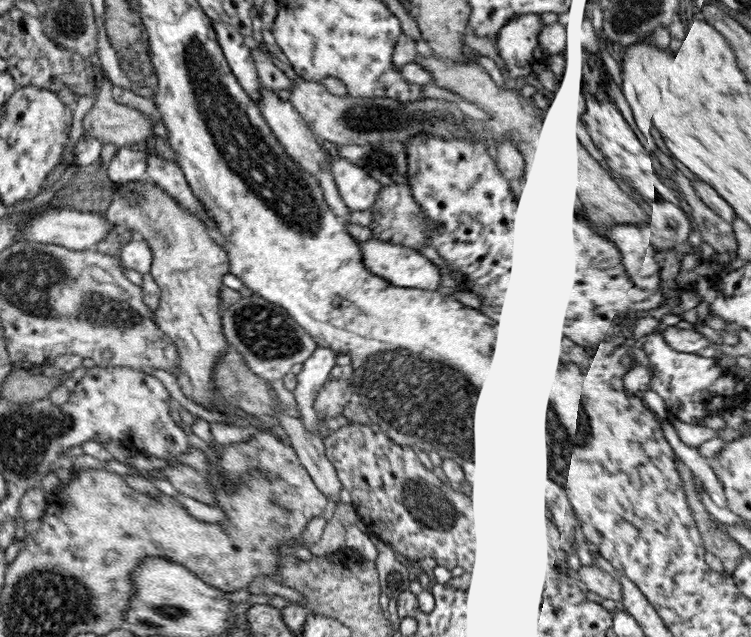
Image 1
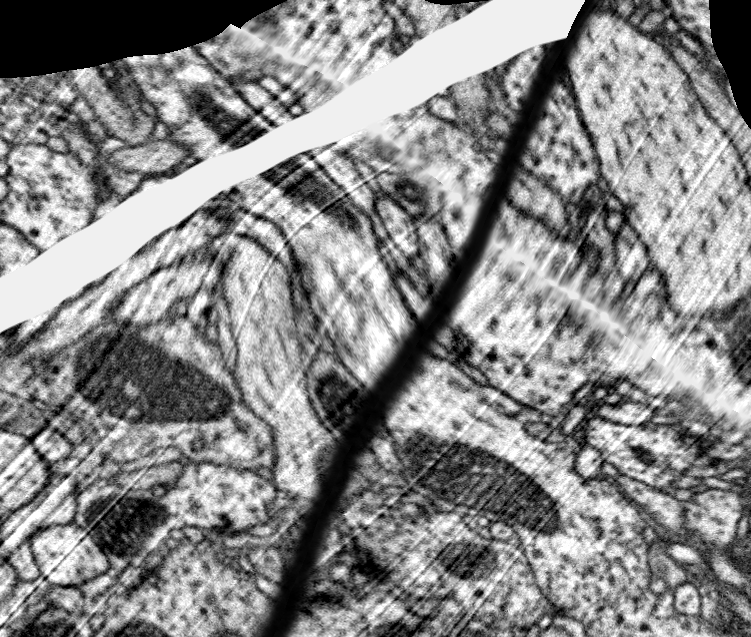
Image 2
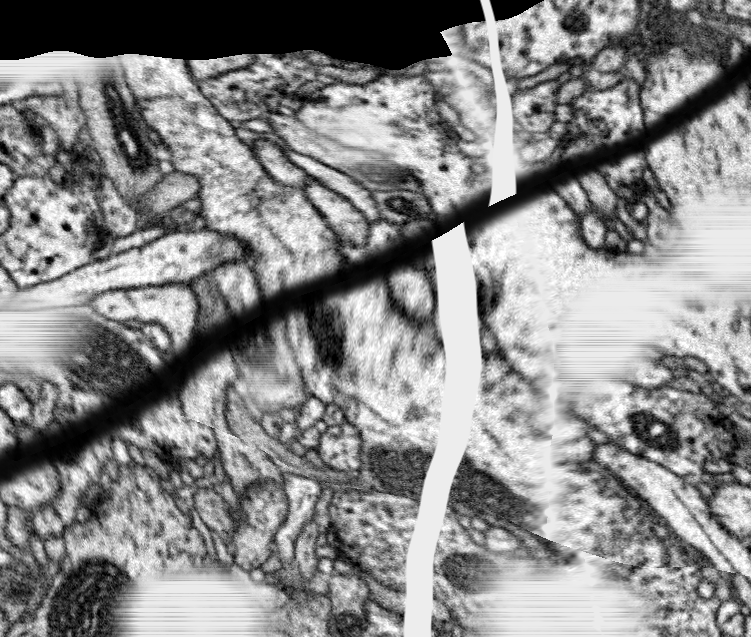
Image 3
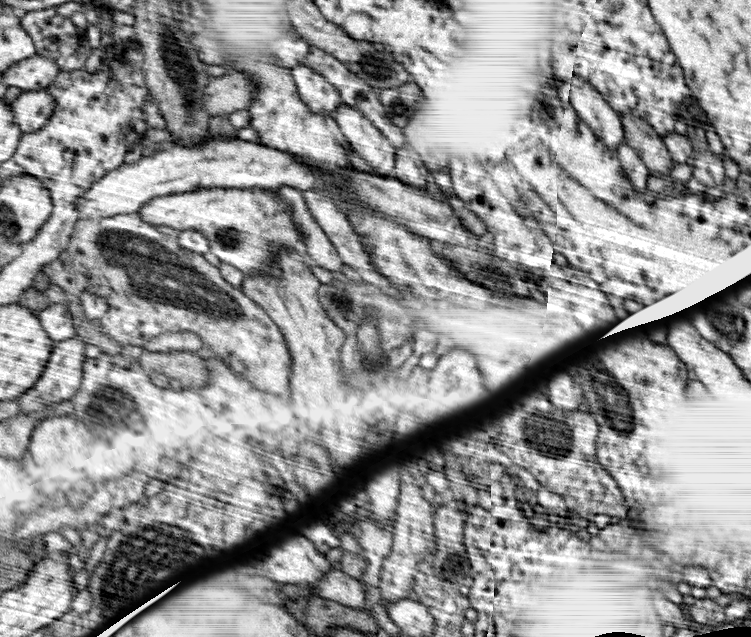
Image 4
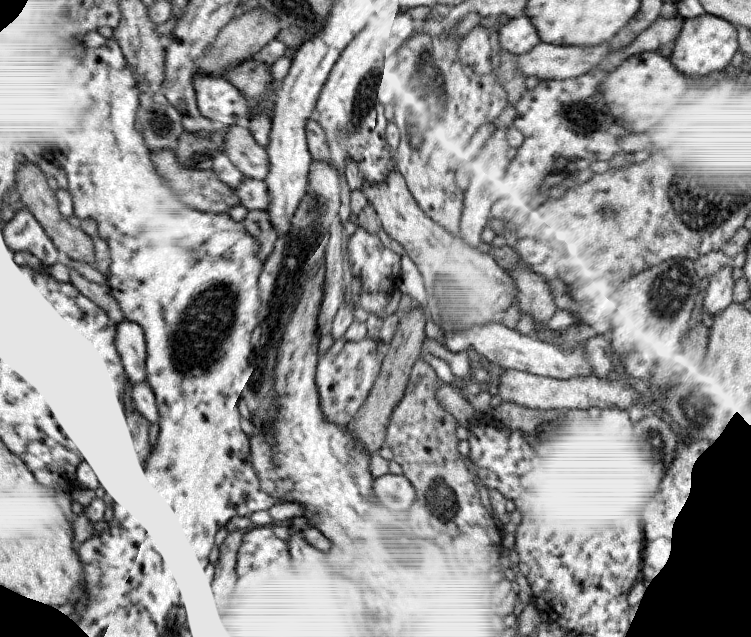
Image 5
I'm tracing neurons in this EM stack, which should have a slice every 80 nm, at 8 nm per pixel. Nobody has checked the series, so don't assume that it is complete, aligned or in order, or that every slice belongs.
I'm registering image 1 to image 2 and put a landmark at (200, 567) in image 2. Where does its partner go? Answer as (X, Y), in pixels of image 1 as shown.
(110, 491)

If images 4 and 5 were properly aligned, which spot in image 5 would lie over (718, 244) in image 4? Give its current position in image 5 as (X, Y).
(142, 572)

